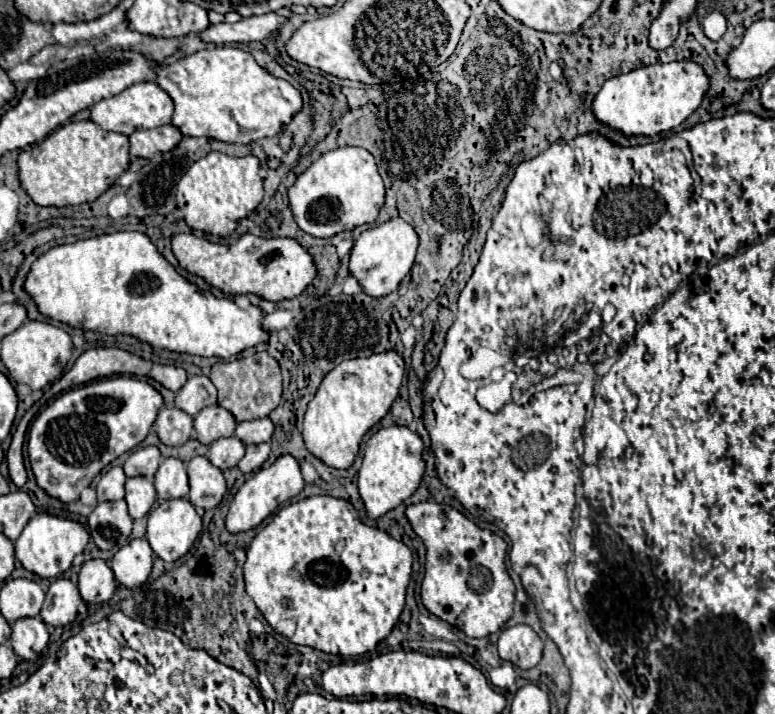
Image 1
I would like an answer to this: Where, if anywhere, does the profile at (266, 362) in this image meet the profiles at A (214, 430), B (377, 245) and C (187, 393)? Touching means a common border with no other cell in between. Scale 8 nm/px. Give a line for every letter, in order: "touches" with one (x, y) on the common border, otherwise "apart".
A: touches (228, 411)
B: apart
C: touches (214, 385)

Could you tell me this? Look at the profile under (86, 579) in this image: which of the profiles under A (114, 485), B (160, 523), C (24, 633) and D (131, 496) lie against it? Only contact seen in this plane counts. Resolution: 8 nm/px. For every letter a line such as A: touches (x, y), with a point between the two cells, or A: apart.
A: apart
B: apart
C: apart
D: apart

